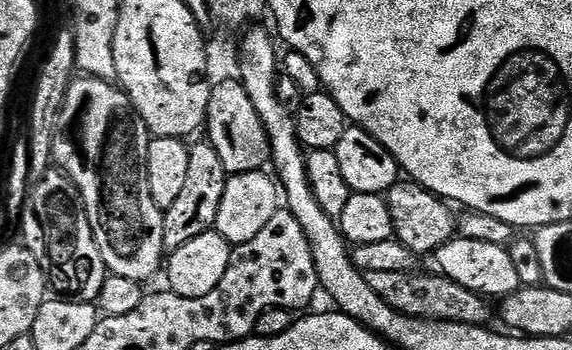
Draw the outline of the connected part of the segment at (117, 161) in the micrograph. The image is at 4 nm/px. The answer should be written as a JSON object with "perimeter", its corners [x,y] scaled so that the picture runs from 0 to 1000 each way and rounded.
{"perimeter":[[[145,214],[124,234],[96,354],[89,434],[94,469],[122,506],[142,557],[145,600],[152,609],[156,649],[163,649],[163,683],[170,683],[189,783],[245,809],[257,809],[288,757],[287,600],[267,580],[267,546],[260,546],[260,409],[266,389],[229,280],[206,240]]]}

